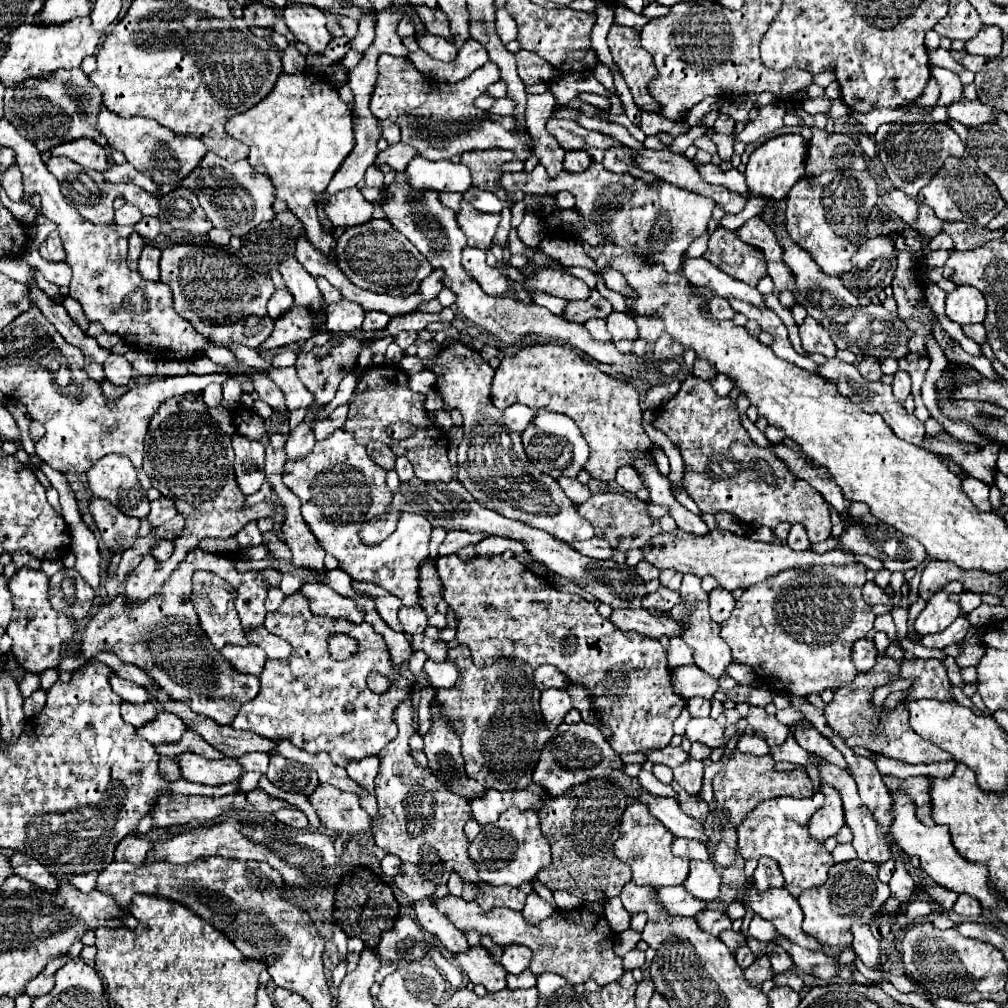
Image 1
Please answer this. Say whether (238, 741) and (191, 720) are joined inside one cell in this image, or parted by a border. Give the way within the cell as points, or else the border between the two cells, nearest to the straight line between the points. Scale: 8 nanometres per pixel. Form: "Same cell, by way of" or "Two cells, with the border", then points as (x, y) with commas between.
Same cell, by way of (227, 741)

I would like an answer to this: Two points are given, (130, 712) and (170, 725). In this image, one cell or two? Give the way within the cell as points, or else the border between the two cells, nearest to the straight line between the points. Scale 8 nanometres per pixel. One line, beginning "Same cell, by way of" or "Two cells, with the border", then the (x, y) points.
Two cells, with the border (136, 729), (139, 729), (141, 726), (144, 726), (145, 724), (147, 724), (148, 721), (154, 720), (155, 716), (157, 716), (158, 714), (159, 708)

